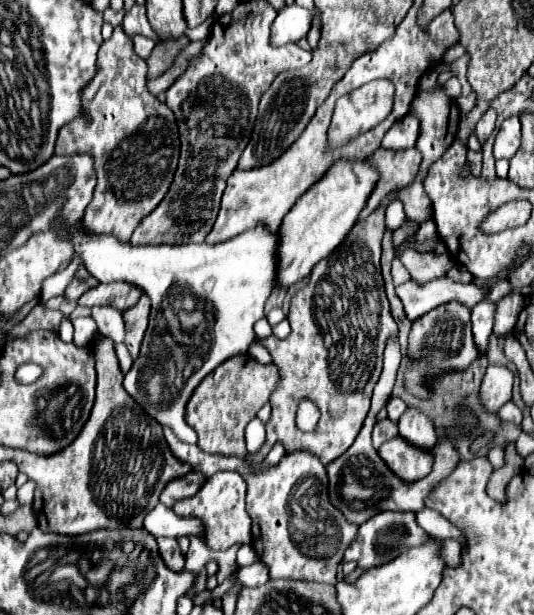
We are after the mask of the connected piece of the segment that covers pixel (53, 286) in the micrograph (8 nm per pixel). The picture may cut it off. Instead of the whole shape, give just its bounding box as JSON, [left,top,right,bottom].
[41,256,81,302]

